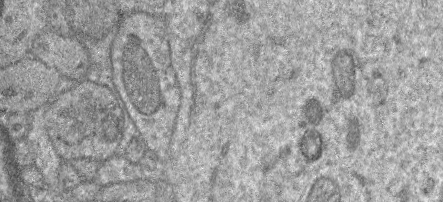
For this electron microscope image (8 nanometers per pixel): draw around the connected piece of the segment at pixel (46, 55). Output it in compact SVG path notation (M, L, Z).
M49 27L33 40L30 56L74 81L85 79L90 65L80 37L73 34L61 36Z

